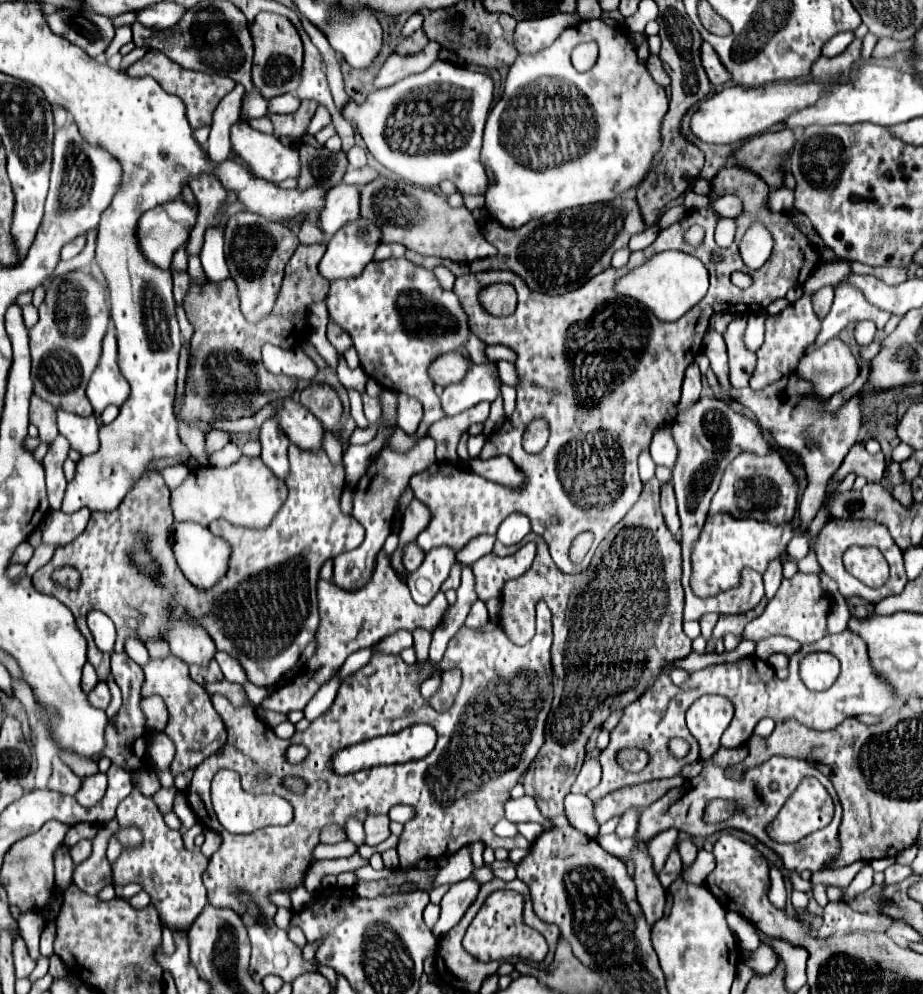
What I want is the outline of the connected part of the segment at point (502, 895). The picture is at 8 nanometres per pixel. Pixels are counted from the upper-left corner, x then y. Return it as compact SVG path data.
M496 891L492 893L474 921L470 923L466 935L464 935L464 949L474 955L480 961L502 961L510 957L520 957L532 963L540 963L546 957L546 941L540 939L540 933L524 925L522 921L522 907L524 897L516 891Z

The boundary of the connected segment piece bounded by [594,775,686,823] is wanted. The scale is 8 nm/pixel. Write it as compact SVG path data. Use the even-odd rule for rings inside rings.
M682 775L672 777L672 779L658 779L658 781L648 781L642 785L632 785L632 787L622 787L618 791L608 793L604 799L594 803L594 817L598 823L604 823L616 815L622 815L624 811L638 807L644 809L658 801L664 793L670 789L676 789L684 783L686 779Z

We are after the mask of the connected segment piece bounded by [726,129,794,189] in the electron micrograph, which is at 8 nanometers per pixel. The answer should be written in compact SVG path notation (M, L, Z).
M774 129L768 131L764 135L756 135L752 139L748 139L746 143L742 143L736 151L732 151L726 159L726 165L738 165L744 167L752 173L756 173L760 179L764 179L772 189L780 189L782 187L782 173L780 173L780 161L784 159L784 155L788 151L792 151L794 147L794 133L790 129Z

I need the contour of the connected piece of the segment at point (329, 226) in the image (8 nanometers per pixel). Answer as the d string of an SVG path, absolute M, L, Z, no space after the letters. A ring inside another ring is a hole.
M340 183L326 195L326 205L320 215L322 231L334 235L342 225L360 217L360 189L356 185Z

